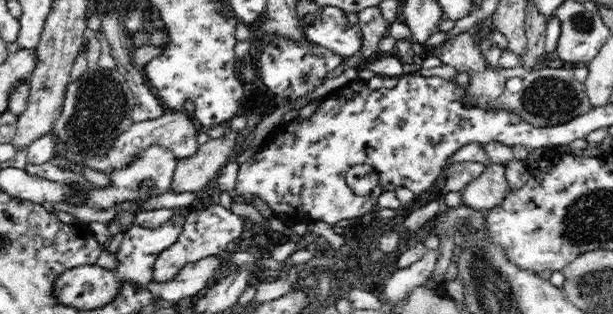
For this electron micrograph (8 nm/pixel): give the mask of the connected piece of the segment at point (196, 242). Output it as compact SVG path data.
M220 207L196 211L189 210L182 236L179 237L175 246L171 246L171 249L164 251L159 256L159 260L154 267L152 281L157 284L170 283L189 264L209 256L225 254L229 242L241 238L245 228L247 228L245 217L234 214L231 210Z

